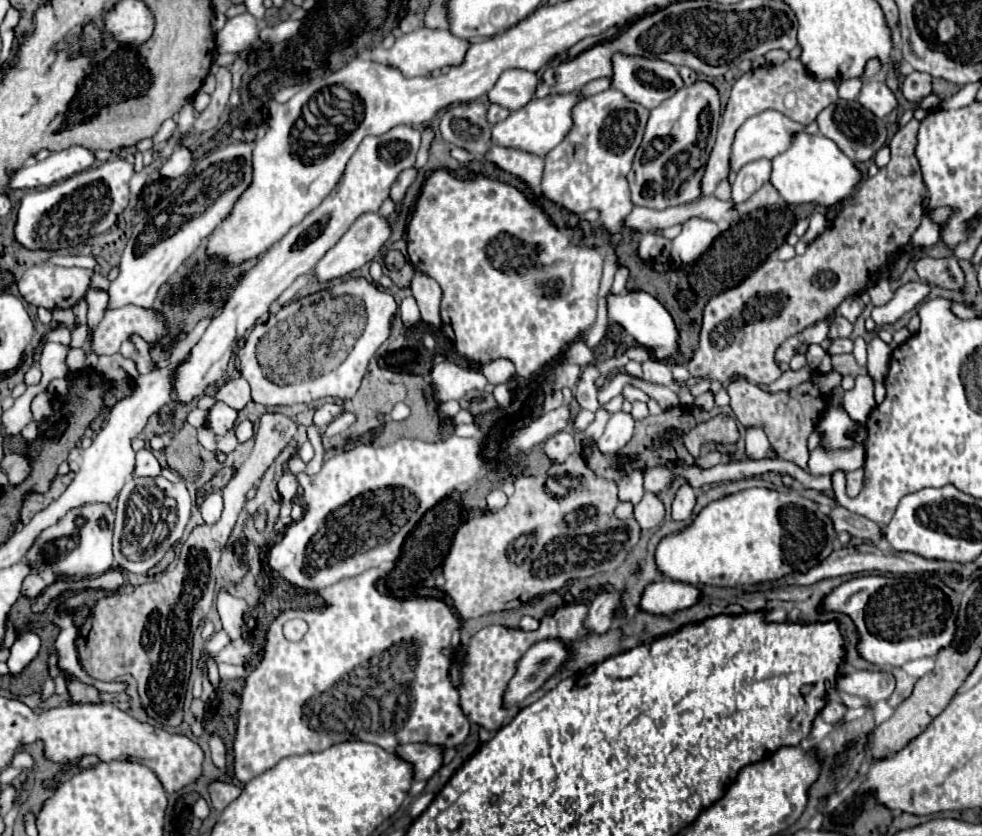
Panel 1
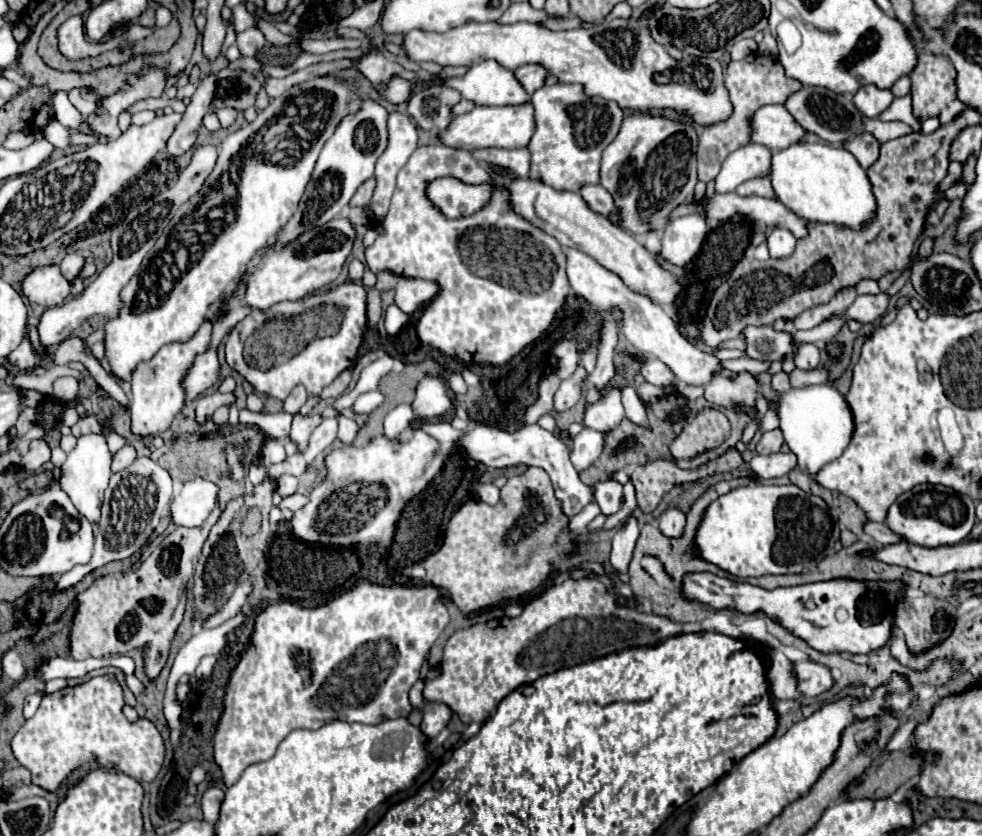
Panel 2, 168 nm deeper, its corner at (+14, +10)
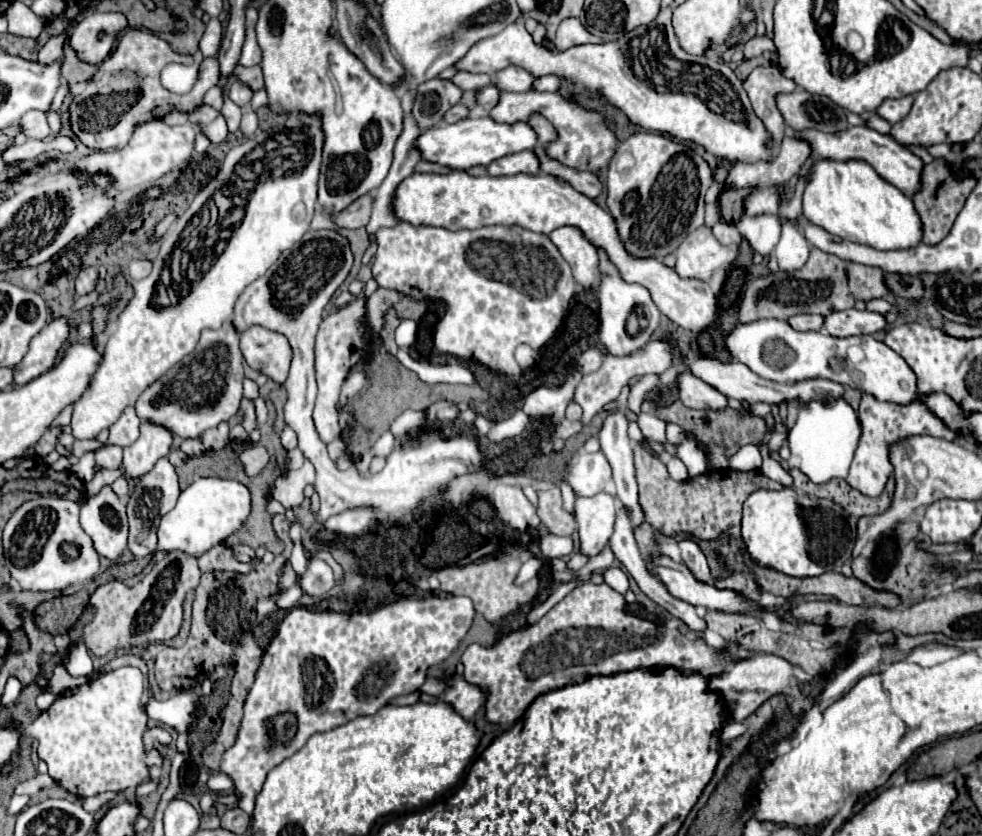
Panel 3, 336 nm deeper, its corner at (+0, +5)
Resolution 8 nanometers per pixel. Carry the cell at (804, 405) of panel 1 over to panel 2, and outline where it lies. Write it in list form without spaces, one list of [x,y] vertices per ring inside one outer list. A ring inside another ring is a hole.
[[[774,429],[774,431],[764,433],[764,435],[760,437],[760,441],[756,443],[756,451],[758,451],[760,455],[778,453],[778,451],[780,451],[780,447],[782,447],[782,443],[784,443],[784,437],[782,437],[780,429]]]

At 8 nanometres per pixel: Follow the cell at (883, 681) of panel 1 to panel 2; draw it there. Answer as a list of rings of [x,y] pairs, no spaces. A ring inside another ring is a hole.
[[[794,661],[792,669],[796,673],[796,689],[804,697],[818,697],[828,691],[834,683],[830,669],[814,661]]]

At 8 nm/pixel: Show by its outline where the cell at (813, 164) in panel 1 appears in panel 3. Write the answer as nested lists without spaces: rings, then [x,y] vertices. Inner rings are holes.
[[[832,158],[816,160],[808,172],[806,188],[802,194],[802,214],[812,224],[822,226],[830,234],[836,234],[850,242],[874,246],[876,250],[896,250],[916,246],[920,244],[922,238],[922,222],[914,210],[912,200],[906,194],[902,194],[896,186],[886,182],[882,176],[878,176],[876,170],[864,160],[846,160],[846,162]]]

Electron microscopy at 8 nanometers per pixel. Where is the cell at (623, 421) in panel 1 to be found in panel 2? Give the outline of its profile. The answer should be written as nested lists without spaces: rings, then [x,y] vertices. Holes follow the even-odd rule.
[[[582,429],[572,443],[570,449],[570,461],[576,467],[576,471],[588,469],[602,453],[604,445],[604,433],[592,431],[592,429]]]

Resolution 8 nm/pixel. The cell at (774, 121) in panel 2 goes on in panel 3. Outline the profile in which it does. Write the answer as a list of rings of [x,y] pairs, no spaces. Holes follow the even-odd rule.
[[[852,126],[850,130],[838,132],[838,134],[826,134],[814,128],[806,130],[794,130],[794,138],[800,138],[810,144],[812,152],[820,158],[834,158],[834,160],[866,160],[884,180],[894,184],[898,190],[902,190],[906,196],[912,196],[920,186],[920,172],[922,172],[922,160],[908,152],[904,146],[900,146],[892,136],[884,136],[868,126]]]

